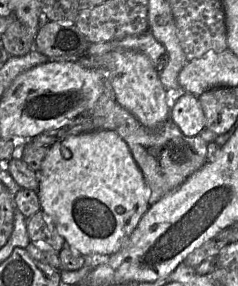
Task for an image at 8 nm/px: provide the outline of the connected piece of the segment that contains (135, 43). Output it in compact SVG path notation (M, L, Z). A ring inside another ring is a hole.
M151 32L139 36L129 36L122 40L98 44L90 44L85 55L101 56L111 51L132 50L145 54L154 68L158 65L161 57L167 52L165 47L158 42Z

